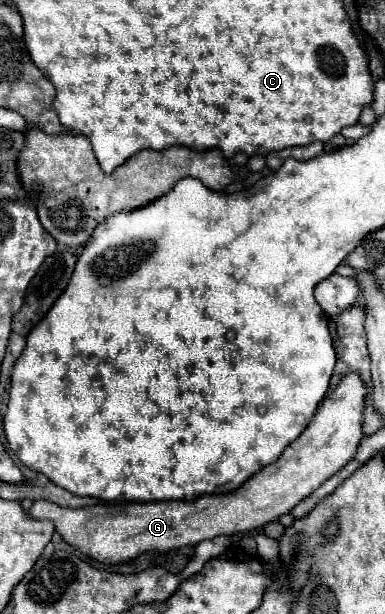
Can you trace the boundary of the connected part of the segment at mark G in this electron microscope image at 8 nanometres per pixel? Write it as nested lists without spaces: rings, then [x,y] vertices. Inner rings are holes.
[[[351,372],[347,374],[341,384],[333,390],[331,396],[323,400],[323,404],[317,410],[317,416],[311,420],[311,424],[303,430],[303,434],[291,442],[285,452],[279,456],[277,462],[265,466],[259,470],[259,474],[251,476],[247,482],[241,484],[237,492],[227,494],[205,494],[199,496],[193,502],[129,502],[129,504],[115,504],[115,506],[95,506],[95,508],[61,508],[49,500],[37,500],[33,502],[29,514],[37,520],[53,520],[55,530],[63,536],[65,542],[79,548],[83,554],[97,562],[105,564],[119,564],[137,558],[143,552],[167,552],[173,548],[183,546],[197,546],[201,540],[215,538],[219,534],[231,536],[237,532],[249,532],[249,530],[261,530],[265,524],[277,520],[279,516],[287,514],[297,506],[301,500],[305,500],[313,490],[317,490],[327,478],[331,478],[337,470],[341,470],[357,450],[357,444],[361,442],[361,420],[363,420],[363,406],[365,406],[365,390],[361,378]]]

